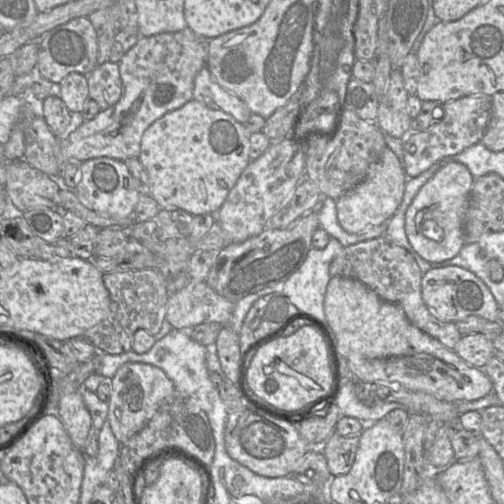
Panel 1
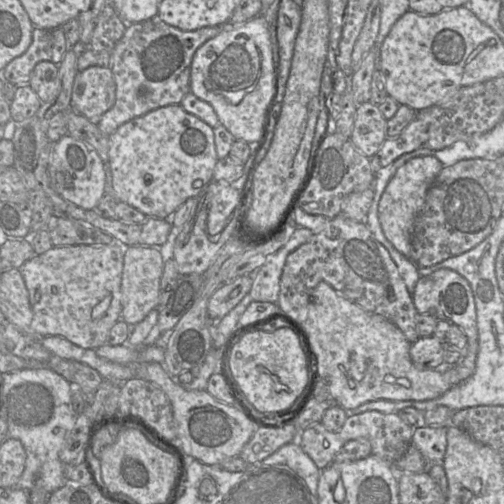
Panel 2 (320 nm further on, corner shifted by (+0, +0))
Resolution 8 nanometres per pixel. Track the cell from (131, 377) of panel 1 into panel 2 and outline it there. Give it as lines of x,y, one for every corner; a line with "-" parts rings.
109,245
53,246
20,268
29,294
33,335
61,336
83,349
108,344
113,325
121,319
124,247

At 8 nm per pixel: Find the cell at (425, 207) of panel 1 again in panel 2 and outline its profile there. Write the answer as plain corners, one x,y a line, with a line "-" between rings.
434,156
416,157
397,169
389,180
378,203
378,220
385,237
406,258
410,258
411,233
416,218
423,209
428,189
443,169

